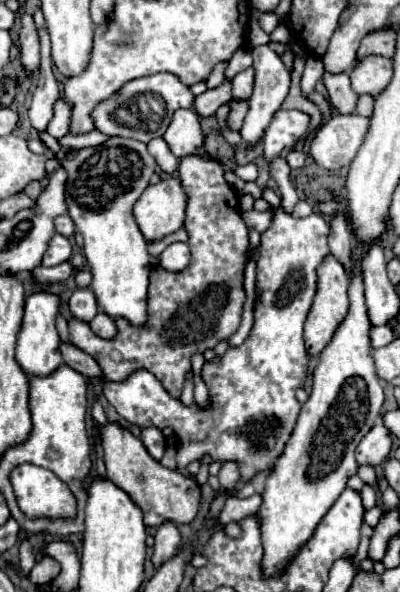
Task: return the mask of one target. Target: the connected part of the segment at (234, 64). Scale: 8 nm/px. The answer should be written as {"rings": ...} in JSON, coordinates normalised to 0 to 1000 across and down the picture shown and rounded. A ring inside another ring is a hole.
{"rings":[[[600,81],[600,84],[590,84],[590,91],[580,95],[580,101],[570,105],[570,115],[565,115],[565,122],[560,122],[560,132],[565,132],[565,135],[580,135],[595,122],[605,122],[605,118],[615,118],[615,115],[625,115],[625,111],[630,111],[625,84],[620,84],[620,81]]]}

